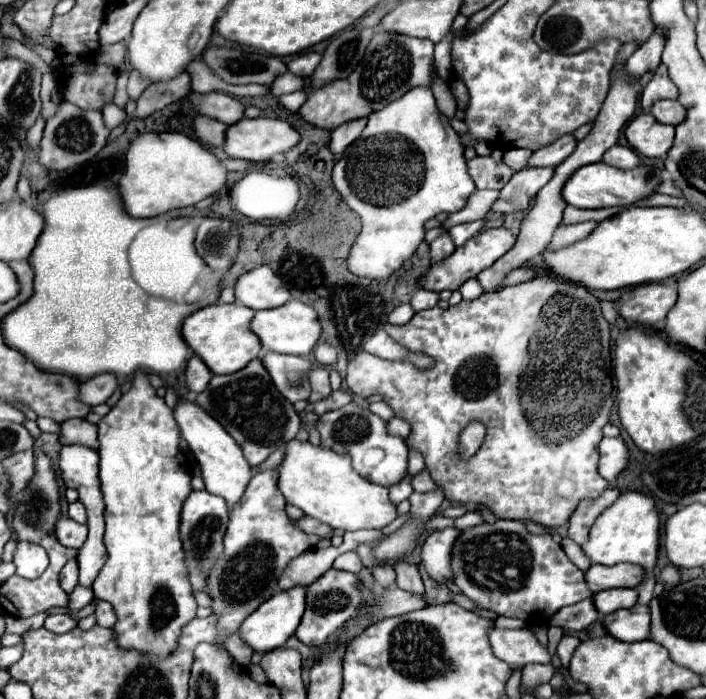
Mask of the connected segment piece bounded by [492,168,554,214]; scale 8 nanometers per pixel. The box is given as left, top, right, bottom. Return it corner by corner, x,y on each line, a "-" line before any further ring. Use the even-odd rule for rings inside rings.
526,168
514,172
508,184
500,190
500,198
494,202
492,212
516,212
528,208
530,200
538,194
538,190
550,182
554,176
554,168

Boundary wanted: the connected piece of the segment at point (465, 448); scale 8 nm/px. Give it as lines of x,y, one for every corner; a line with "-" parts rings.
470,422
458,436
458,456
462,460
468,460
472,458
478,448
482,446
484,442
484,436
486,436
486,428
482,422

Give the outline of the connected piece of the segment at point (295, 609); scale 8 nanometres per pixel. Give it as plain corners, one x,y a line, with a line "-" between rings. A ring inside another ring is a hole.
294,586
286,592
276,592
276,596
268,598
252,616
244,620
240,626
240,636
242,640
254,650
254,652
270,652
280,646
296,632
296,626
300,624
300,618
304,614
304,602
306,602
306,588
304,586

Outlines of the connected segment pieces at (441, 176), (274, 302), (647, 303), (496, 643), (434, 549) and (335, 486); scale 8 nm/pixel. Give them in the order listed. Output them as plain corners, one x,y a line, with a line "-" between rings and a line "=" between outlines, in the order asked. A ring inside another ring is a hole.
412,88
400,100
394,100
380,112
370,114
368,124
360,138
352,142
342,158
334,164
332,182
342,200
362,218
362,232
348,254
348,272
354,276
368,276
372,280
388,280
406,260
416,254
424,240
424,222
430,218
412,218
412,214
450,214
468,204
476,186
468,174
464,148
458,134
452,130
450,120
438,112
432,90
=
268,266
254,268
242,274
236,282
236,302
252,310
278,308
288,300
288,288
=
642,284
626,294
622,294
616,300
618,314
630,322
630,324
640,324
640,326
650,326
656,328
658,324
664,324
664,318
668,310
676,302
676,286
668,284
=
528,628
522,630
490,630
490,642
494,654
508,662
512,668
522,668
524,664
538,662
550,664
550,652
542,646
=
442,528
442,530
434,530
424,546
422,546
422,566
424,570
430,574
430,578
438,580
438,582
452,582
452,544
456,540
456,536
460,536
462,530
458,528
=
288,442
286,458
278,466
278,488
284,498
298,506
306,516
312,516
340,530
382,530
398,518
396,506
388,498
388,488
362,478
350,464
348,456
336,454
310,442

